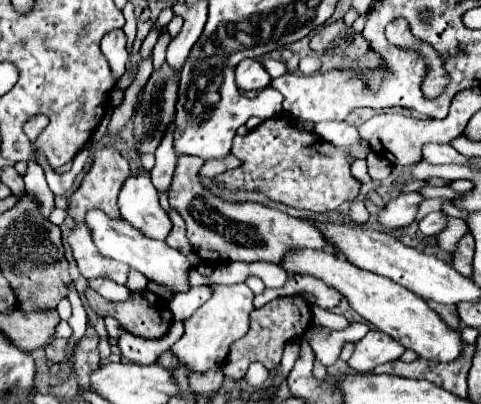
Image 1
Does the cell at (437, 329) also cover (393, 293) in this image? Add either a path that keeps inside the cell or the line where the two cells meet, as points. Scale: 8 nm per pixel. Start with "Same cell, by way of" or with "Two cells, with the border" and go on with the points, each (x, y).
Same cell, by way of (423, 315)

